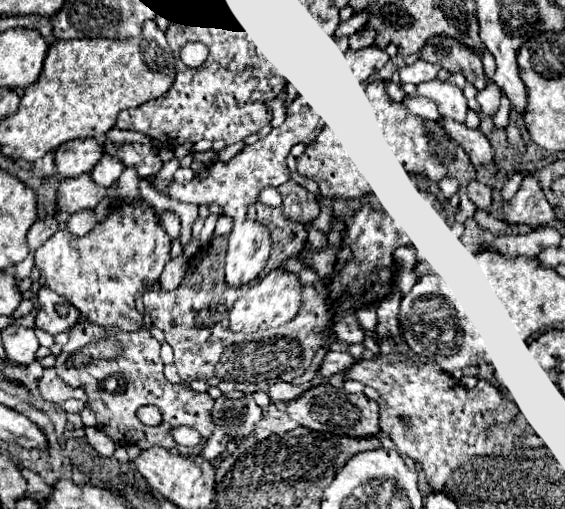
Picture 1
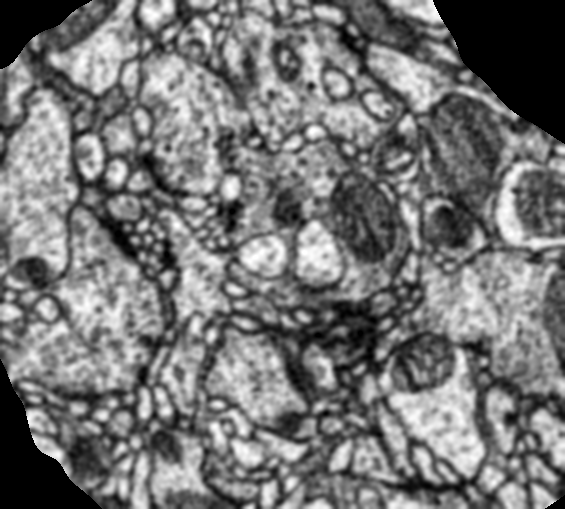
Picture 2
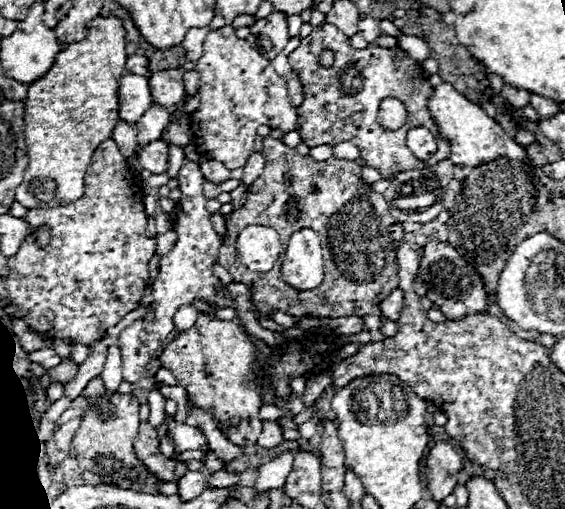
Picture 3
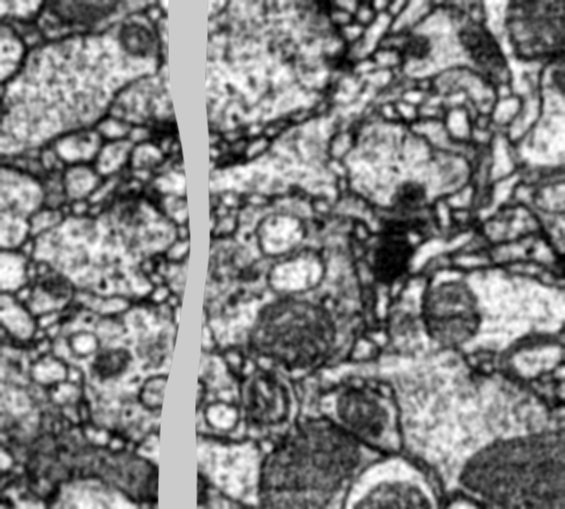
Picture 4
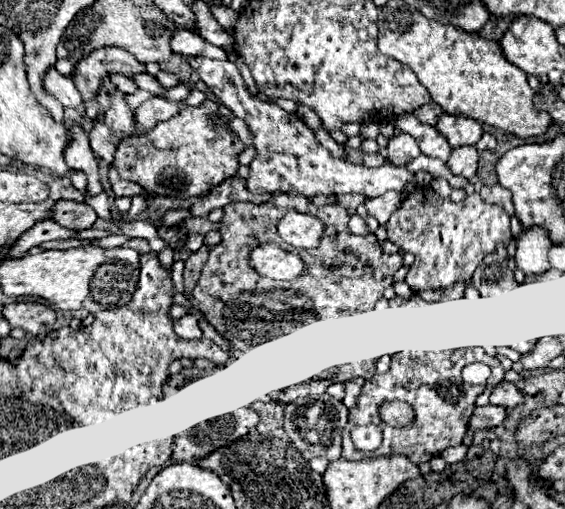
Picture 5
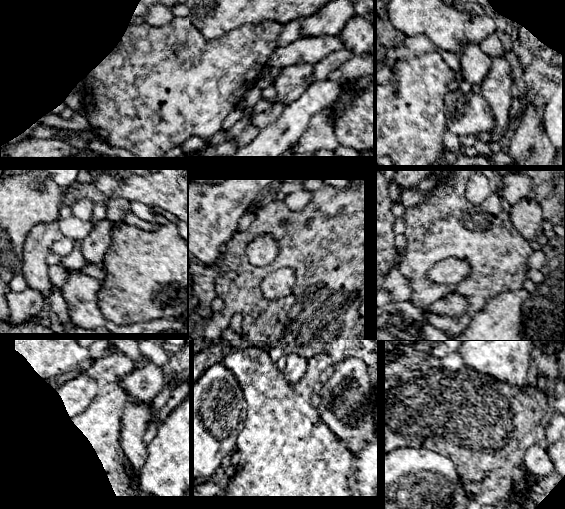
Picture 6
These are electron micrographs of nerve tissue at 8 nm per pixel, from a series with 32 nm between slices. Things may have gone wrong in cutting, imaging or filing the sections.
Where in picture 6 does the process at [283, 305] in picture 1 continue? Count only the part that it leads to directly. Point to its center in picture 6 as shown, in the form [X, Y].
[280, 283]

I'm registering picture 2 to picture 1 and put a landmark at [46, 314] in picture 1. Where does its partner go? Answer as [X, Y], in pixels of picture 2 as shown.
[192, 33]

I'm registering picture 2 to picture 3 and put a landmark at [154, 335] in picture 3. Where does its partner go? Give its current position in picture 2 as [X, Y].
[191, 364]

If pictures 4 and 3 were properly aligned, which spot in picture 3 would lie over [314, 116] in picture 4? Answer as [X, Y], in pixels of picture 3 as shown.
[151, 302]

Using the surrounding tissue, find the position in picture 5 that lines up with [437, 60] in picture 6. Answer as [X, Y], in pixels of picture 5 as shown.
[505, 222]

